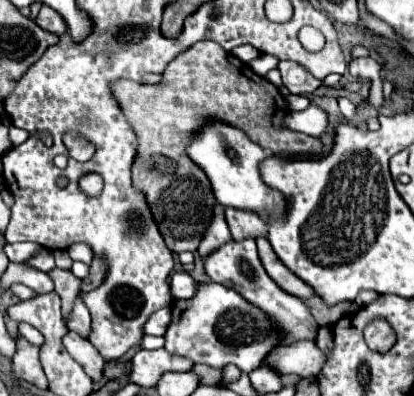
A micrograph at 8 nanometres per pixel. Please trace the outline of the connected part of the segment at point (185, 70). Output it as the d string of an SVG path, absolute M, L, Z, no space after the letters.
M199 41L177 55L167 65L161 85L139 85L131 79L119 79L111 85L111 91L115 91L119 109L123 109L123 115L139 137L139 149L131 165L133 185L147 197L163 241L173 253L197 251L211 221L211 207L217 203L205 173L185 155L193 133L209 119L221 119L243 129L251 141L273 149L275 155L319 153L323 147L315 137L289 129L279 131L279 123L287 115L287 103L277 87L223 51L215 41Z

